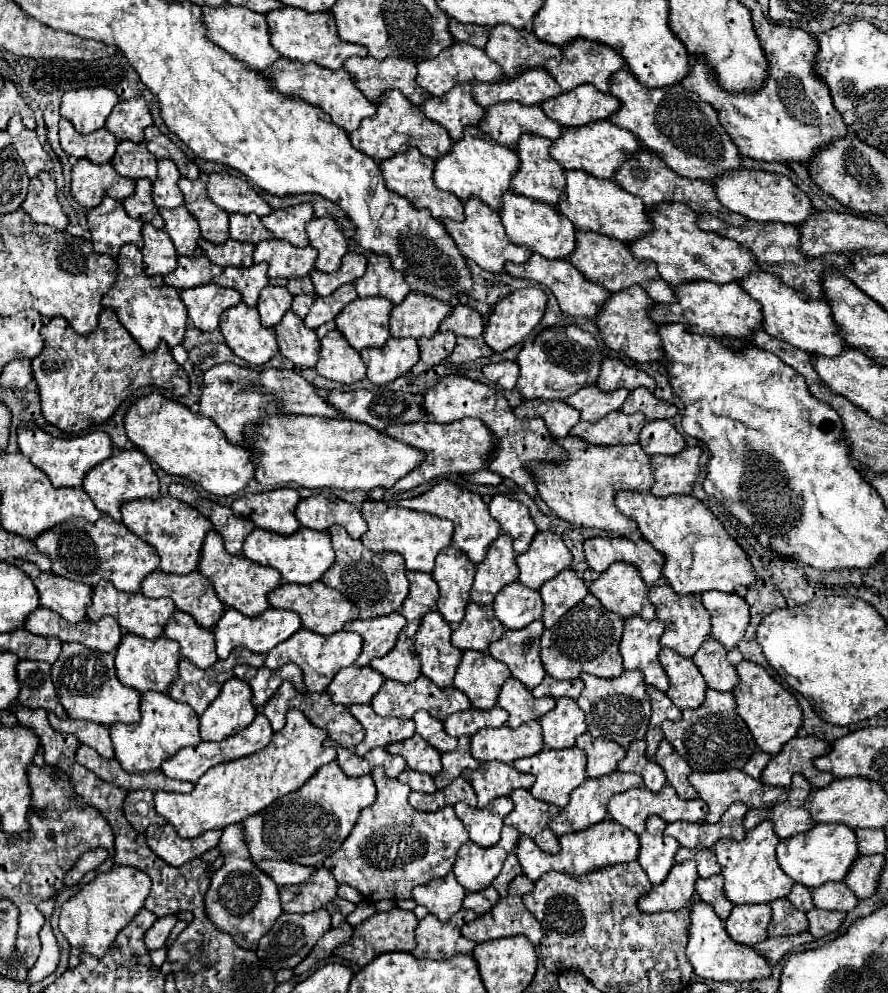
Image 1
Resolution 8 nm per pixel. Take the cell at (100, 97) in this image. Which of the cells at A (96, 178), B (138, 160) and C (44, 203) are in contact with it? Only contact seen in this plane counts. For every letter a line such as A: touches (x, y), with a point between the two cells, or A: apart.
A: apart
B: apart
C: apart

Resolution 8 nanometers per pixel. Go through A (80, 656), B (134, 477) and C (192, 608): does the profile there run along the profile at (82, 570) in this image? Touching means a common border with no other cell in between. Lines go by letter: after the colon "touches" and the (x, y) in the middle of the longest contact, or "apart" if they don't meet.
A: apart
B: touches (111, 517)
C: touches (145, 577)

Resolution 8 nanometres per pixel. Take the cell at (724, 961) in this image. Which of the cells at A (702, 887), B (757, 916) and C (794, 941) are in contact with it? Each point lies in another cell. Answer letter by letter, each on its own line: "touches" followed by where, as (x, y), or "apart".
A: touches (713, 910)
B: touches (733, 939)
C: touches (761, 955)

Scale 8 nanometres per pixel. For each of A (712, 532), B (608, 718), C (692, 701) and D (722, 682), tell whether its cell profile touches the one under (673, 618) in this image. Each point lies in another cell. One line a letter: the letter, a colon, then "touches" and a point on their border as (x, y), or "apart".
A: touches (679, 593)
B: apart
C: touches (677, 652)
D: touches (700, 646)

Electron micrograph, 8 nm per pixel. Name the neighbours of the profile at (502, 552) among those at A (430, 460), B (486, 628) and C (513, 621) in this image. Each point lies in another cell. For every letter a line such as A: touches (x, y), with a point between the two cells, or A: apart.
A: apart
B: touches (480, 604)
C: touches (501, 589)

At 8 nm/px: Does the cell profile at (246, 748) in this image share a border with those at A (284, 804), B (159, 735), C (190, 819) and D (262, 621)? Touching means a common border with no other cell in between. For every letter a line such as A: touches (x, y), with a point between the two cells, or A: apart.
A: apart
B: touches (177, 751)
C: touches (235, 759)
D: apart

